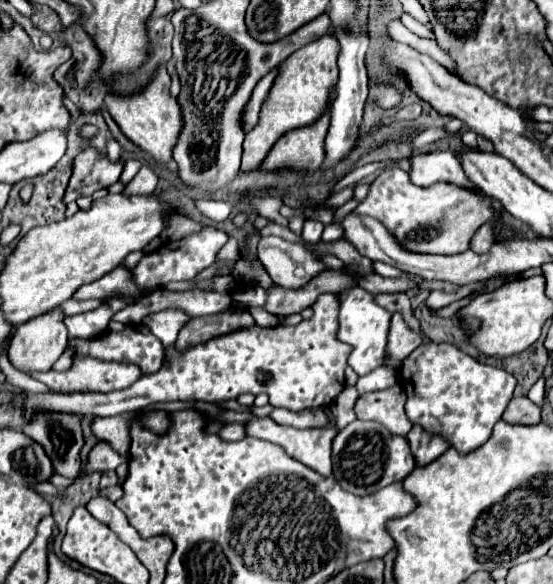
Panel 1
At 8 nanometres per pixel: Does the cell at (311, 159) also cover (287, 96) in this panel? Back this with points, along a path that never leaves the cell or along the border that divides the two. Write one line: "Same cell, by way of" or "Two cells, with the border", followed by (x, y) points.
Two cells, with the border (262, 164), (272, 146), (286, 132), (300, 128), (300, 126), (307, 126), (318, 120), (322, 114), (325, 114), (329, 103)

